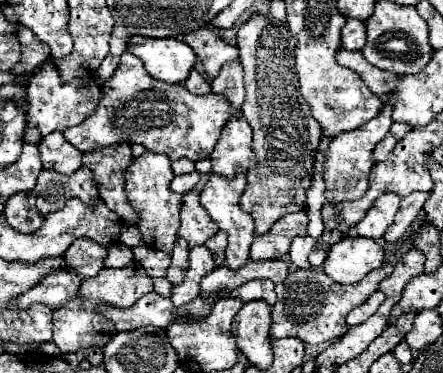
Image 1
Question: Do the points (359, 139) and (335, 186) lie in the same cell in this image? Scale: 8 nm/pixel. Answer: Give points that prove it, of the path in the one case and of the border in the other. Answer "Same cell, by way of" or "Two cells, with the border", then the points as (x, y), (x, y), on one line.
Same cell, by way of (341, 163)

